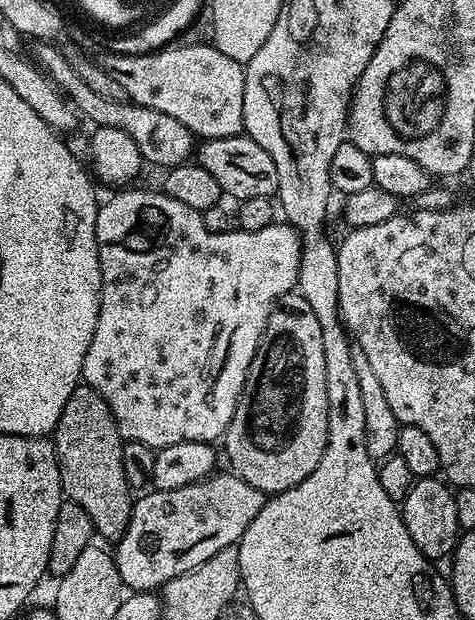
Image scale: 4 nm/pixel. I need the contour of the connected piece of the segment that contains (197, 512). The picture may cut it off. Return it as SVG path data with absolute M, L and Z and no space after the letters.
M224 471L175 490L149 490L146 496L136 497L130 524L115 544L119 578L126 589L134 592L160 589L177 575L195 570L212 555L219 554L219 550L240 541L247 526L255 522L255 514L259 514L267 496L232 471Z

